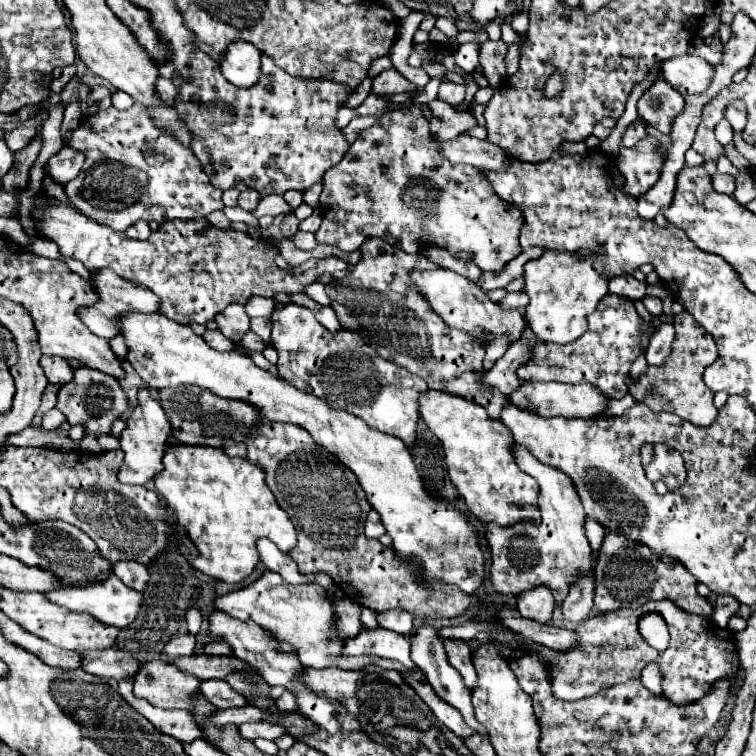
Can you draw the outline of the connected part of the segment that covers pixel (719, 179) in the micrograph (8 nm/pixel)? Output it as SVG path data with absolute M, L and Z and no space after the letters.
M716 173L712 175L712 187L720 193L728 193L732 195L734 193L734 177L732 175L722 175L722 173Z

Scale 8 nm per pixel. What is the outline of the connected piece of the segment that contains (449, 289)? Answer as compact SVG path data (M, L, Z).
M436 269L436 271L416 271L416 275L412 275L412 279L416 279L416 285L420 287L420 291L424 291L424 299L428 299L430 307L454 329L460 329L468 335L472 335L474 339L482 341L484 331L490 333L492 337L502 337L508 335L508 341L514 343L522 337L526 323L520 315L518 309L500 309L498 303L492 303L486 293L470 279L450 271L450 269Z

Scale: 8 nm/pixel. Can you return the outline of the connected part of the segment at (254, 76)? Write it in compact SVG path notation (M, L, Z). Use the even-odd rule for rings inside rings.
M246 41L232 43L224 57L222 73L236 87L252 87L260 79L260 51Z

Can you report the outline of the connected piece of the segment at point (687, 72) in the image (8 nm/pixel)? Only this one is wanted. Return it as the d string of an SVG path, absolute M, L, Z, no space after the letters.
M680 55L666 59L660 67L660 75L680 95L686 97L708 89L708 79L712 79L712 65L694 55Z

